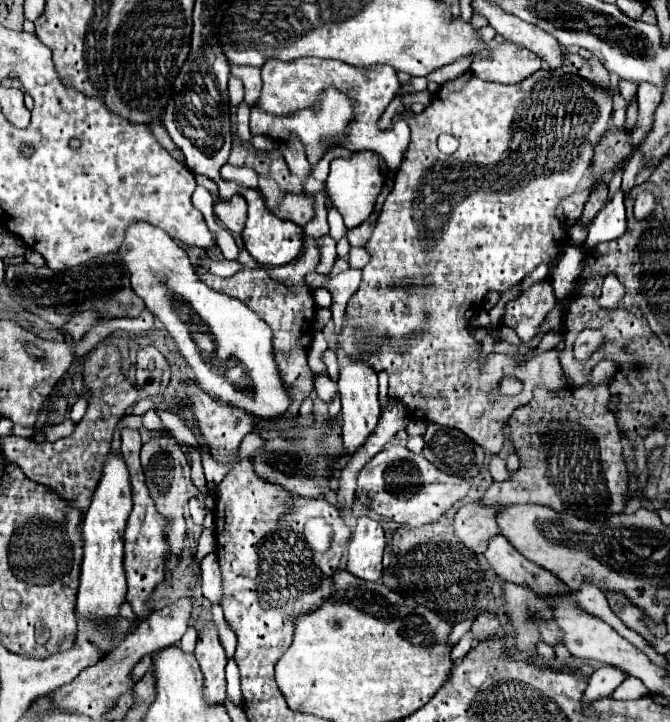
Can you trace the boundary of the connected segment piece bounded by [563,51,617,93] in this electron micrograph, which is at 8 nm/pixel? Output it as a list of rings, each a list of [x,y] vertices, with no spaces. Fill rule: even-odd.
[[[565,51],[563,53],[563,65],[571,69],[571,73],[577,73],[585,79],[593,79],[593,83],[603,83],[603,87],[611,87],[611,91],[617,93],[617,87],[611,85],[609,79],[609,71],[603,67],[603,63],[599,63],[595,57],[591,57],[589,61],[583,59],[579,53],[571,53]]]

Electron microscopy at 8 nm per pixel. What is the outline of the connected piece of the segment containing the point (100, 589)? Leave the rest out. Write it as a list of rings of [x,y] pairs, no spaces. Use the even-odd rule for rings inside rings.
[[[111,451],[103,463],[103,473],[93,493],[91,505],[83,515],[83,563],[77,591],[77,615],[93,619],[119,617],[119,605],[125,599],[127,577],[123,567],[123,531],[131,513],[131,479],[121,453]]]

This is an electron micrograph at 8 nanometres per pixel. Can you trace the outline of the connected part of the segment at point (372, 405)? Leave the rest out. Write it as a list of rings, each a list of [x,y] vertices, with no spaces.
[[[349,355],[339,357],[339,395],[341,395],[341,421],[343,421],[343,445],[349,451],[357,451],[365,439],[373,433],[379,421],[379,397],[377,397],[377,373],[365,361]]]

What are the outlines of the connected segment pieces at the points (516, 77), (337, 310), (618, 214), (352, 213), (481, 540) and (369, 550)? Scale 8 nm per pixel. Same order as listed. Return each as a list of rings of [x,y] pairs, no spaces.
[[[511,41],[491,43],[489,55],[477,57],[471,63],[471,71],[477,77],[495,83],[519,83],[527,75],[535,73],[539,67],[541,67],[539,55]]]
[[[347,269],[335,277],[325,277],[321,273],[309,275],[307,283],[311,283],[313,289],[325,287],[331,297],[333,297],[333,305],[331,305],[331,313],[333,313],[333,323],[335,323],[335,335],[339,337],[341,327],[343,327],[343,313],[347,307],[349,297],[357,291],[361,281],[361,269]]]
[[[619,189],[591,221],[585,247],[595,247],[601,241],[617,239],[619,235],[623,235],[623,231],[625,231],[625,205],[623,191]]]
[[[359,151],[353,159],[333,159],[331,161],[331,171],[325,181],[325,187],[327,187],[329,199],[343,215],[345,227],[357,227],[371,215],[375,199],[383,187],[385,175],[387,175],[387,167],[383,167],[383,159],[371,151]]]
[[[477,503],[463,505],[453,517],[455,537],[473,553],[483,553],[487,549],[487,539],[499,533],[495,511],[499,511],[499,507],[481,507]]]
[[[359,517],[355,527],[351,529],[351,539],[349,539],[349,547],[347,547],[347,555],[345,555],[345,569],[361,579],[367,581],[377,581],[381,577],[383,565],[381,565],[381,557],[383,557],[383,549],[385,549],[385,535],[383,529],[377,521],[373,521],[371,517]]]

